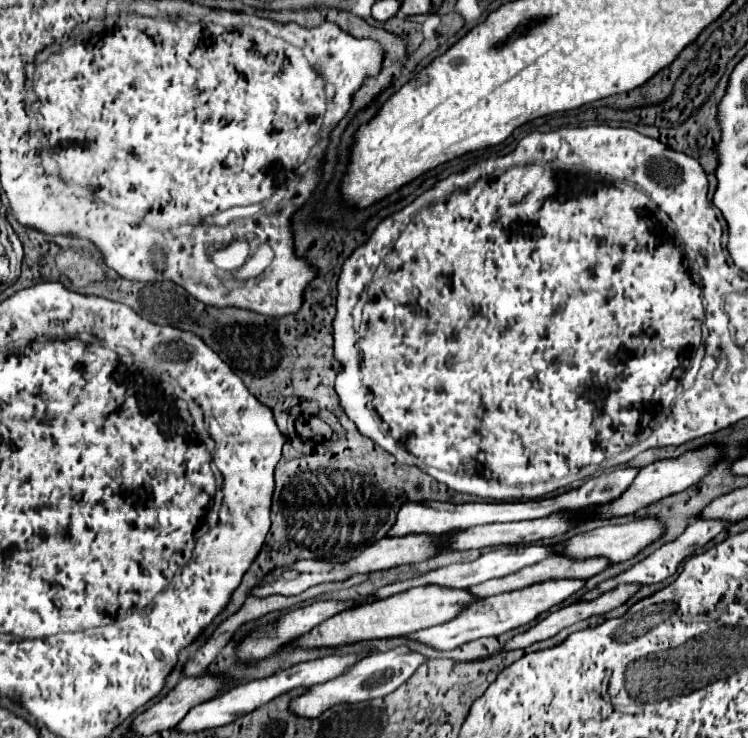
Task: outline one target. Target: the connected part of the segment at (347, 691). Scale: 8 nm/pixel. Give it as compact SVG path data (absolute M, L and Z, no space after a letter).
M400 645L400 647L386 651L386 653L370 655L366 659L362 659L360 663L356 663L342 677L310 687L308 693L304 693L302 697L298 697L296 701L290 703L290 709L302 717L318 717L322 711L330 709L332 705L338 705L338 703L354 703L354 701L368 701L368 699L376 699L376 697L386 697L388 693L398 689L424 661L426 661L426 657L422 653L410 651L406 645Z

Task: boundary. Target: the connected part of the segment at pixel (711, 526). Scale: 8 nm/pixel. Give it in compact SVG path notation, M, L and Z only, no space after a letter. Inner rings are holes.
M698 519L698 521L690 523L688 529L686 529L676 541L664 543L664 545L662 545L660 549L656 549L650 557L642 559L640 563L636 563L636 565L634 565L632 569L628 569L626 573L622 573L622 575L618 575L618 577L614 577L614 579L604 581L604 583L598 585L596 589L588 591L582 599L596 599L600 593L604 593L604 591L608 591L608 589L614 589L614 587L620 585L620 583L642 583L642 585L650 585L650 583L660 583L660 581L668 579L668 577L672 577L672 575L678 571L678 565L680 565L684 559L688 559L690 555L694 555L696 549L704 547L704 545L706 545L710 539L714 539L720 531L728 529L728 525L732 525L732 523L730 523L730 521L704 521L704 519Z

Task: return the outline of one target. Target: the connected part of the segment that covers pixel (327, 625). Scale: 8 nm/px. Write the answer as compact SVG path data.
M422 585L416 589L408 589L404 593L338 613L330 617L328 621L320 623L318 627L314 627L310 633L298 637L296 643L304 647L330 647L330 645L356 643L364 639L410 635L420 629L428 629L434 625L442 625L444 621L452 621L452 617L456 617L460 609L466 609L468 605L472 605L472 601L478 601L478 599L472 597L468 589L440 589L440 585Z

